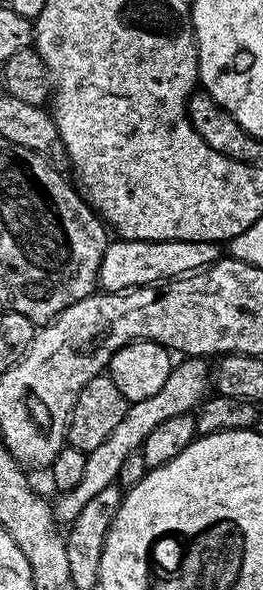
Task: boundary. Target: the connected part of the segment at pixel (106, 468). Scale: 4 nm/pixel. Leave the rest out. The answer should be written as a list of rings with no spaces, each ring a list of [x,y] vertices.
[[[189,356],[178,361],[174,365],[173,371],[167,376],[163,388],[155,392],[155,396],[147,396],[147,400],[130,402],[123,420],[119,420],[118,426],[99,444],[99,448],[88,451],[85,455],[86,466],[83,467],[83,476],[79,479],[79,484],[75,488],[64,491],[61,498],[55,502],[55,514],[62,523],[68,524],[83,512],[83,504],[87,500],[93,499],[103,488],[114,485],[119,478],[119,470],[123,465],[123,460],[127,456],[140,451],[141,445],[145,443],[145,438],[151,436],[151,431],[159,428],[163,420],[171,420],[171,416],[188,414],[196,411],[201,403],[205,401],[211,390],[211,366],[208,366],[206,359],[201,356]]]

